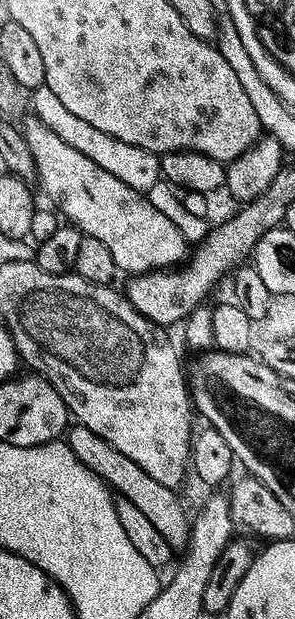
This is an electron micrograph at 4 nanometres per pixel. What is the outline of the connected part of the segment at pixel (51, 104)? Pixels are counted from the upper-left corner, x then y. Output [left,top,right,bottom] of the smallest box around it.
[30,84,161,194]

